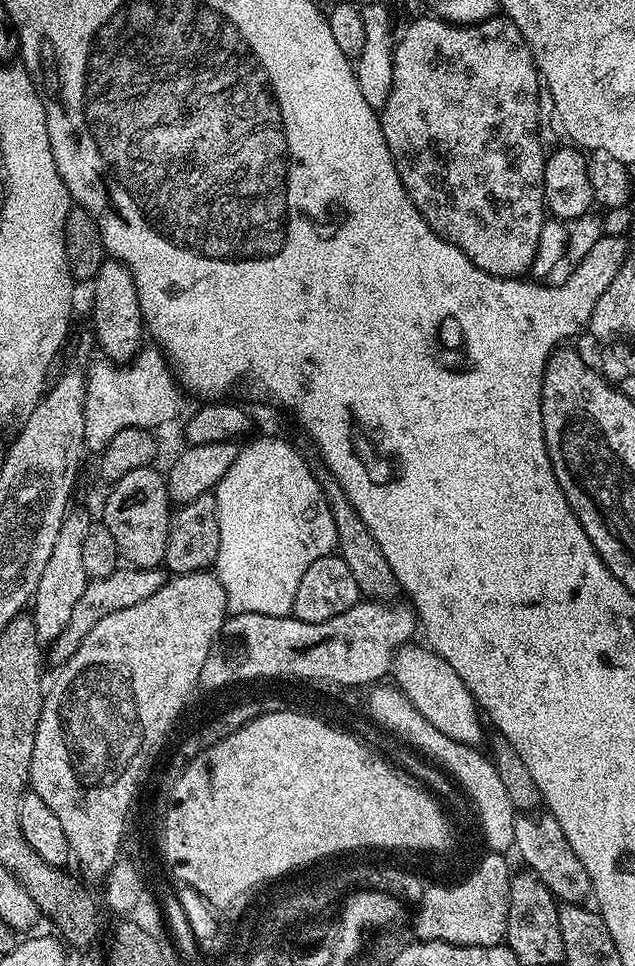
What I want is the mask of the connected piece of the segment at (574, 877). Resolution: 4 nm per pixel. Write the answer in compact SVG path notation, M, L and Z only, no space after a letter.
M533 810L517 815L514 822L515 851L525 860L527 867L541 882L551 890L557 901L564 904L583 905L584 900L593 895L590 874L586 874L586 866L574 854L570 842L566 842L566 834L562 834L562 826L547 810Z

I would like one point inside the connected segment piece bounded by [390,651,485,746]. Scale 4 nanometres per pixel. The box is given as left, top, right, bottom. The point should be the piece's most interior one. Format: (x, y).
(433, 687)

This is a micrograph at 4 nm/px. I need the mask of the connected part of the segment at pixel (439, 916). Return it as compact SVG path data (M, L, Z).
M488 854L473 876L457 884L423 889L416 912L416 940L441 940L462 946L494 946L508 935L508 882L510 871L503 855Z

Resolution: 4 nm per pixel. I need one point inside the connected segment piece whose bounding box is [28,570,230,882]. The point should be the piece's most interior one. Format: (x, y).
(114, 701)

